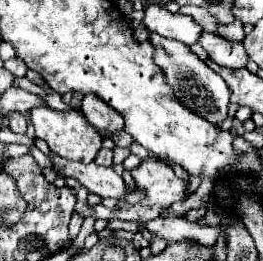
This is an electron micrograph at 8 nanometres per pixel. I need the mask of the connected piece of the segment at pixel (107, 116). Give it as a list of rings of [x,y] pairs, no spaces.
[[[86,94],[80,106],[80,112],[86,116],[86,120],[100,128],[100,130],[108,130],[108,132],[118,132],[124,126],[124,120],[120,118],[120,114],[116,110],[112,110],[102,98],[96,98],[96,94]]]

